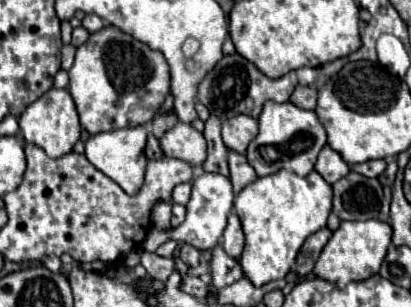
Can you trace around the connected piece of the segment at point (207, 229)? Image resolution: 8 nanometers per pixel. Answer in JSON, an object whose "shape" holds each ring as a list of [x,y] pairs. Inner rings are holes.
{"shape":[[[204,172],[198,180],[192,182],[192,198],[186,204],[186,210],[188,210],[186,220],[178,228],[172,228],[172,230],[166,230],[166,232],[160,232],[160,230],[152,228],[150,234],[146,236],[146,242],[142,244],[142,248],[146,252],[156,252],[156,248],[164,240],[178,240],[178,242],[192,244],[198,250],[212,250],[214,246],[218,246],[218,242],[220,242],[220,238],[224,234],[226,218],[228,218],[232,206],[234,206],[234,194],[232,194],[230,180],[226,176],[222,176],[222,174]]]}

